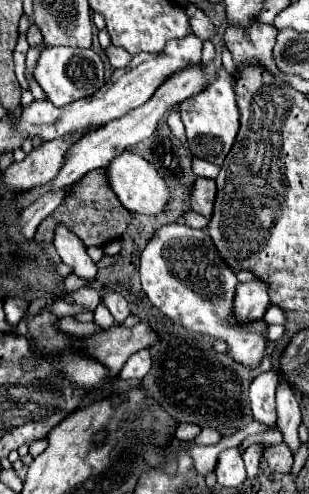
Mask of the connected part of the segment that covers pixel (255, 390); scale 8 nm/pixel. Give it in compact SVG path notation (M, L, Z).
M270 370L266 374L256 376L256 380L250 386L250 404L252 414L262 424L274 424L276 422L276 406L274 406L274 394L278 386L278 374L276 370Z

